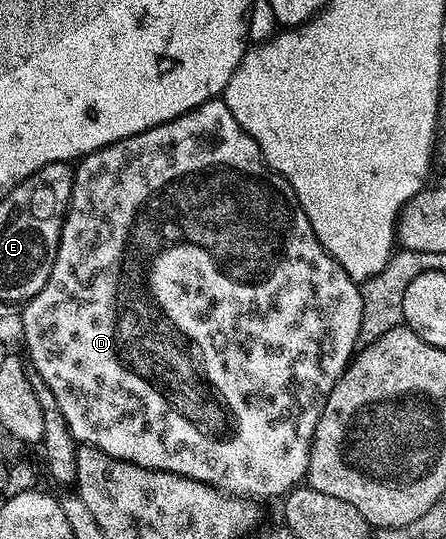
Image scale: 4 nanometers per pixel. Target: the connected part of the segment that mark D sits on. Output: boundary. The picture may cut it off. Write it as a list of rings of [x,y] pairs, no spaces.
[[[210,98],[205,104],[193,108],[165,124],[157,124],[145,132],[117,140],[105,148],[95,150],[92,154],[78,159],[71,179],[71,201],[67,203],[67,212],[63,215],[63,231],[57,248],[57,260],[53,260],[53,272],[49,272],[49,280],[45,284],[45,288],[41,288],[41,292],[37,292],[37,296],[30,298],[22,307],[23,342],[27,345],[28,355],[26,354],[26,357],[29,359],[30,369],[39,374],[45,384],[49,384],[49,392],[53,392],[53,396],[57,400],[57,408],[61,408],[61,412],[65,416],[65,424],[69,424],[69,432],[73,432],[76,443],[84,446],[95,446],[101,452],[105,452],[117,460],[132,462],[141,468],[180,474],[236,496],[248,496],[256,500],[275,497],[278,499],[280,496],[290,494],[306,479],[311,441],[315,435],[317,420],[325,408],[325,400],[329,400],[329,392],[333,392],[337,380],[345,372],[348,362],[351,361],[360,345],[359,333],[361,332],[363,302],[359,289],[360,283],[354,282],[345,272],[345,268],[341,268],[341,264],[337,264],[337,260],[333,260],[333,256],[323,247],[321,240],[317,240],[317,236],[313,232],[313,224],[309,224],[309,216],[305,216],[305,208],[301,208],[293,188],[289,188],[286,180],[263,161],[261,148],[257,148],[253,136],[249,136],[249,132],[245,132],[245,128],[241,128],[241,124],[237,124],[237,120],[233,120],[233,112],[229,112],[225,103],[219,98]]]

